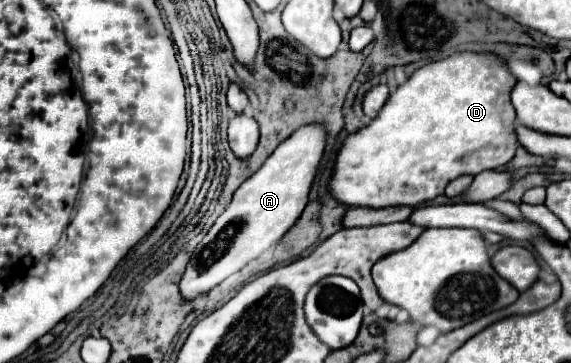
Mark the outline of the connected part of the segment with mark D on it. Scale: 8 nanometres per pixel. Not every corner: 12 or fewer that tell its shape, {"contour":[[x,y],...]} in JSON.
{"contour":[[491,54],[431,62],[349,134],[345,206],[419,206],[517,150]]}

